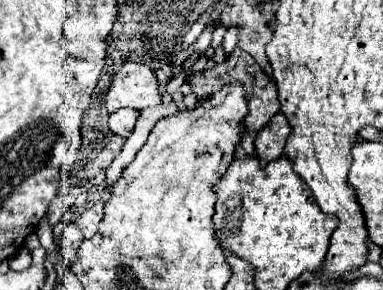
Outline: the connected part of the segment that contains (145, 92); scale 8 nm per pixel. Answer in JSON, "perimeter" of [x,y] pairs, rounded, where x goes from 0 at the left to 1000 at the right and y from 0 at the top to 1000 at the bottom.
{"perimeter":[[[326,217],[311,252],[295,259],[290,307],[274,334],[274,369],[285,390],[342,369],[368,383],[420,355],[420,314],[405,252],[368,217]]]}

